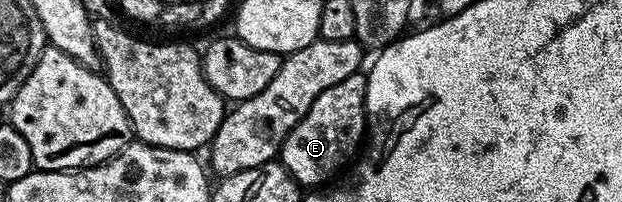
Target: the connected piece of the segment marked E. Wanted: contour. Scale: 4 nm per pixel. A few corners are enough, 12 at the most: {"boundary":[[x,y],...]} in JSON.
{"boundary":[[360,70],[328,86],[284,138],[299,186],[349,162],[368,132]]}

